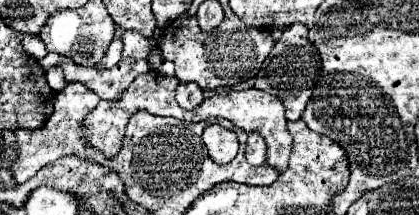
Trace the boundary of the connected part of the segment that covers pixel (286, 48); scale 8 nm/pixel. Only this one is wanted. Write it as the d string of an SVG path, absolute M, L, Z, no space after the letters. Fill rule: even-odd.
M294 22L292 26L288 26L284 30L282 38L276 42L274 50L264 60L262 70L254 78L256 80L254 88L276 96L286 108L286 118L298 120L302 116L302 110L306 108L306 102L310 100L310 94L312 94L318 78L320 78L320 70L322 70L320 54L308 40L308 28L302 26L300 22Z

